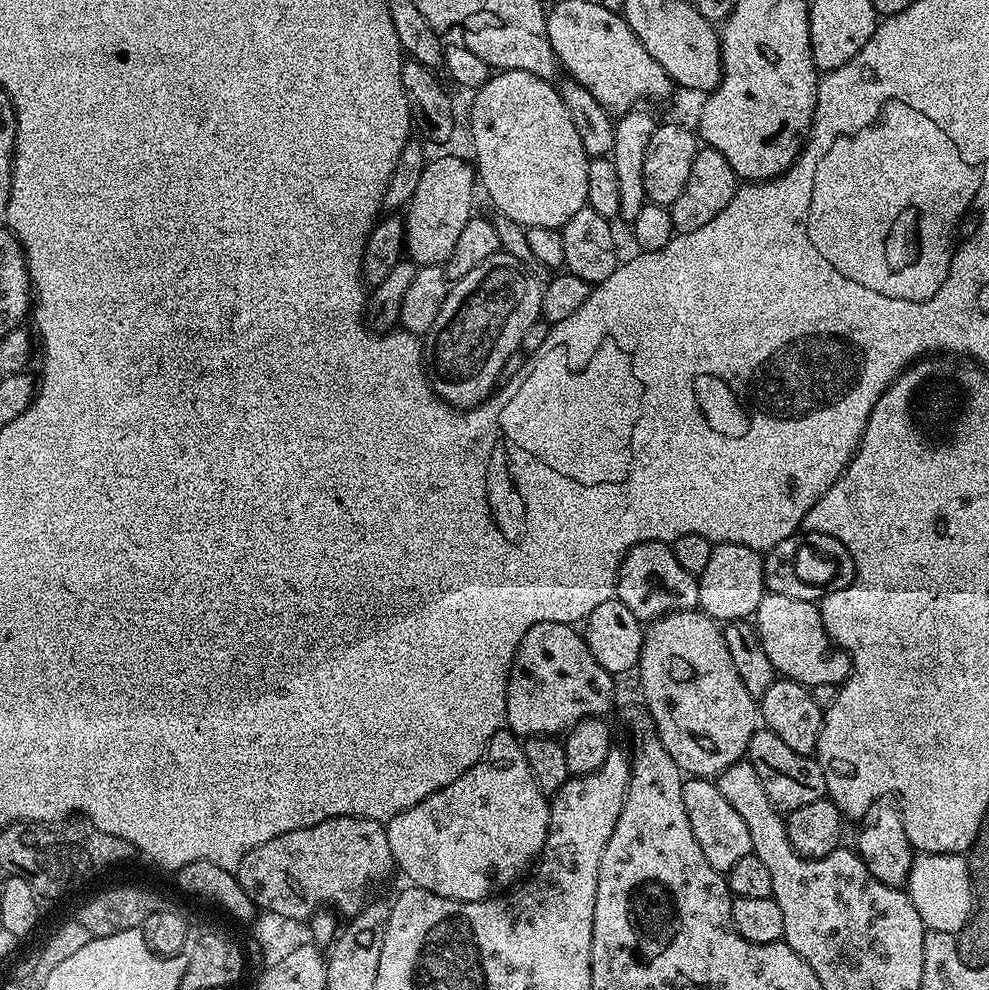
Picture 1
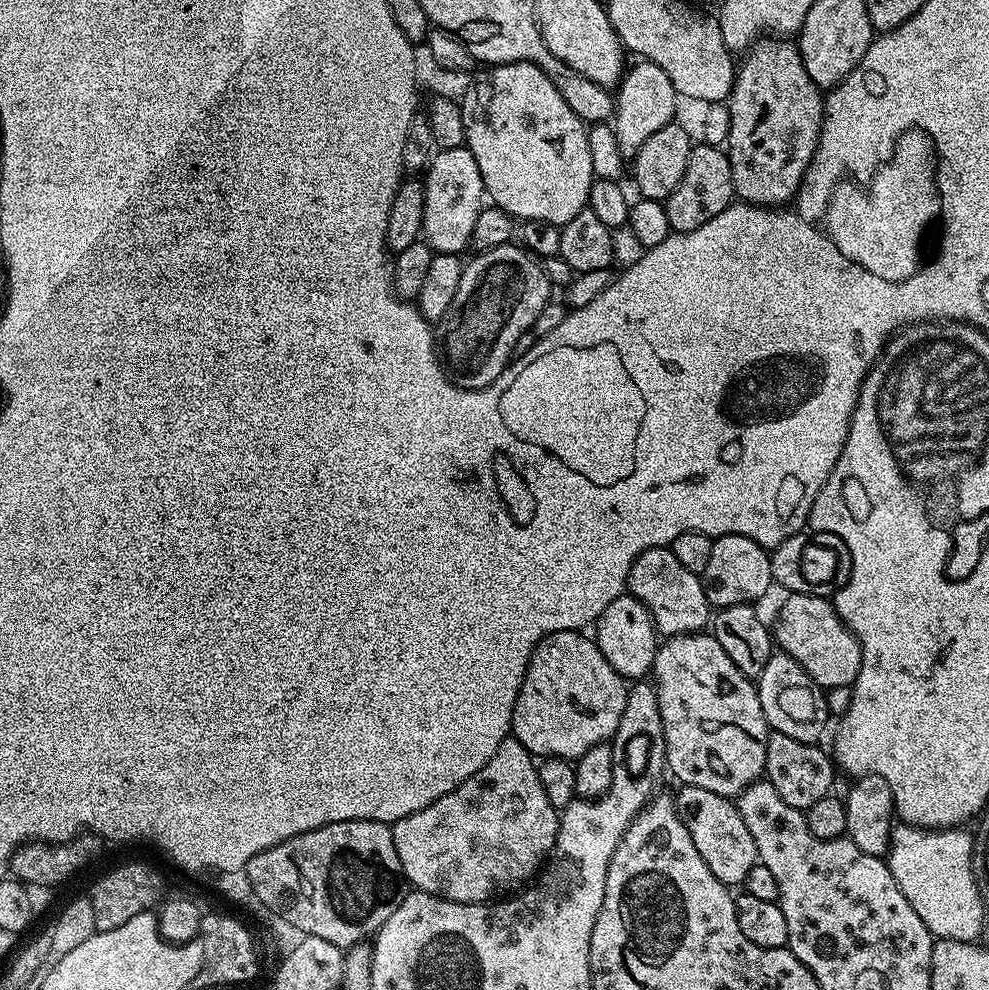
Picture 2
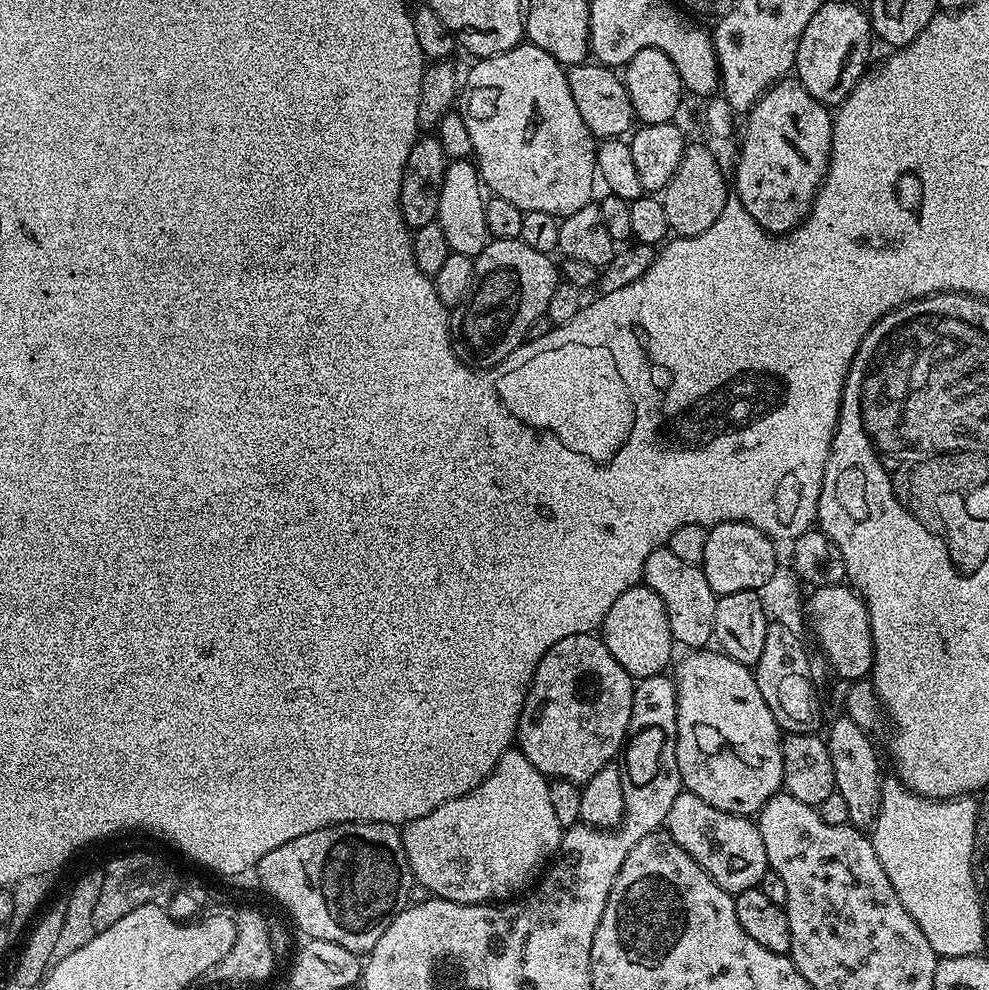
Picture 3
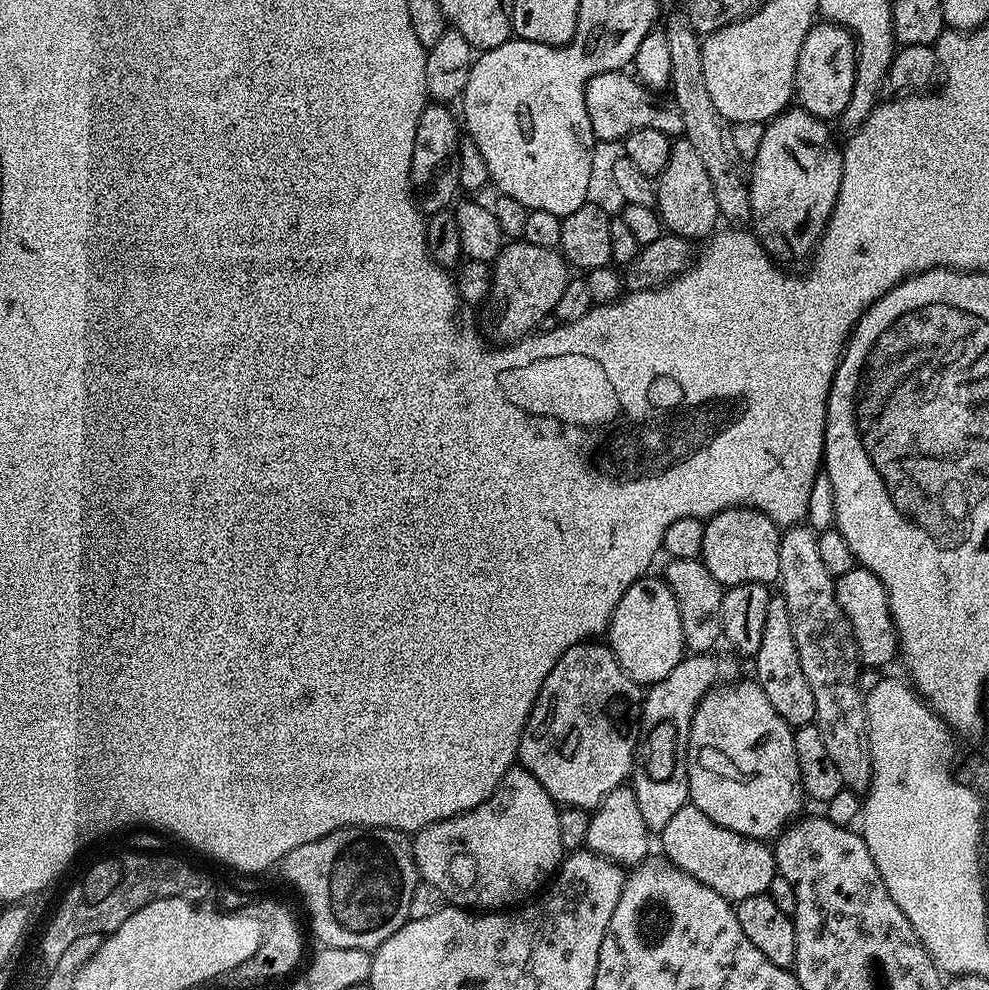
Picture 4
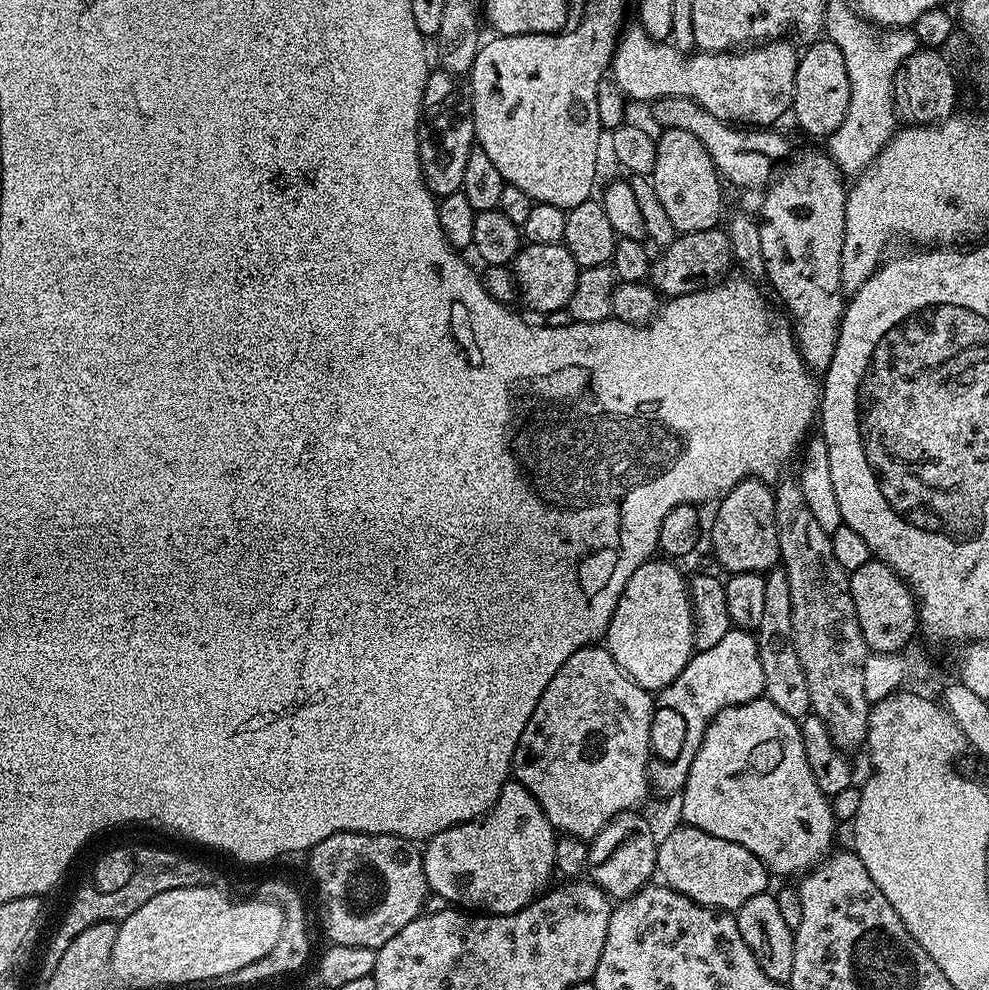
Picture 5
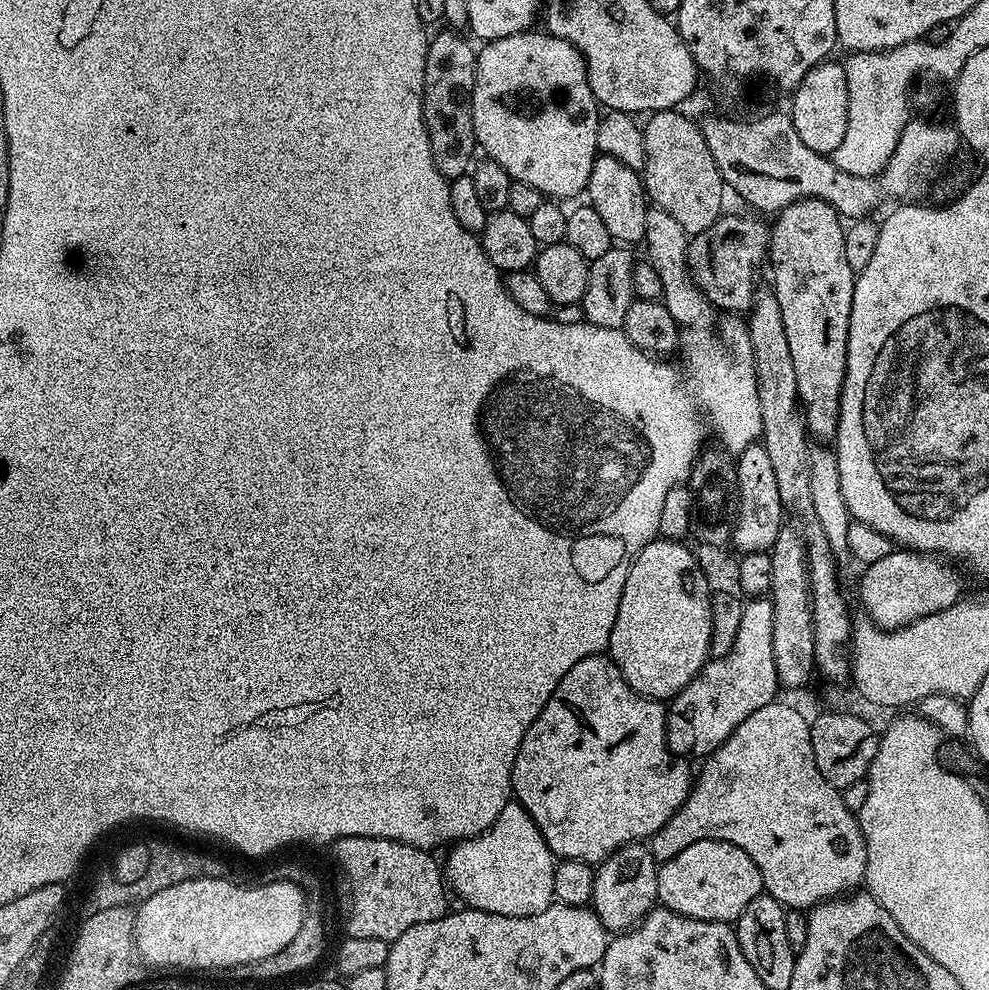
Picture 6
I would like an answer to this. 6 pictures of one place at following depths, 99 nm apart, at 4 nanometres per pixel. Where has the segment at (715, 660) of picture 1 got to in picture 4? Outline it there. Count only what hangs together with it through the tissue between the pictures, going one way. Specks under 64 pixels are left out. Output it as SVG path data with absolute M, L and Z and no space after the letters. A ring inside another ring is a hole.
M737 679L729 687L733 688L725 700L705 698L694 710L688 731L688 798L695 808L702 810L702 814L718 826L768 842L801 815L800 803L805 803L806 797L800 787L793 725L787 724L778 710L770 706L770 698L766 698L755 679L744 679Z

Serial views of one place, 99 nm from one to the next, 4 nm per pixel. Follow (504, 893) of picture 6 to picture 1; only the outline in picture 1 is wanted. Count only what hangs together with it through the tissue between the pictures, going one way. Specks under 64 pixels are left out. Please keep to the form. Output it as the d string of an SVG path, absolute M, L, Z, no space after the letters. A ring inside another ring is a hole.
M498 731L484 759L466 770L462 778L454 778L450 786L387 821L395 867L401 868L415 887L430 894L458 902L487 900L511 889L543 852L549 803L549 797L534 782L534 774L530 774L521 737Z

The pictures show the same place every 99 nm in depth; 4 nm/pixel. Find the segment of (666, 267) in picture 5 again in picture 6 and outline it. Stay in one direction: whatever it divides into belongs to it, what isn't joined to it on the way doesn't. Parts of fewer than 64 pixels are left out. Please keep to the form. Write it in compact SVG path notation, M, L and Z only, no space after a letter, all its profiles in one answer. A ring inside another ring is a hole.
M722 214L706 230L695 233L688 241L688 268L696 279L696 285L704 291L704 296L717 309L725 308L728 314L744 314L752 307L752 299L758 291L756 271L765 267L770 243L770 228L760 220L751 220L748 216L728 216Z

